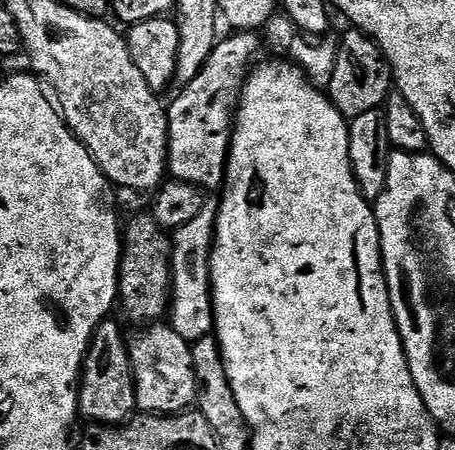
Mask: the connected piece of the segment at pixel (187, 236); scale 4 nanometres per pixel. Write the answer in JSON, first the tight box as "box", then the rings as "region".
{"box":[168,203,218,343],"region":[[[214,203],[203,204],[200,215],[173,230],[170,271],[172,274],[172,304],[168,310],[168,324],[191,343],[211,336],[214,331],[214,292],[210,286],[210,249],[214,245],[214,224],[218,207]]]}

